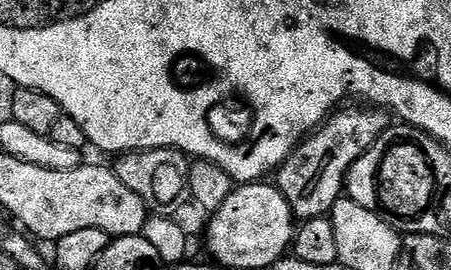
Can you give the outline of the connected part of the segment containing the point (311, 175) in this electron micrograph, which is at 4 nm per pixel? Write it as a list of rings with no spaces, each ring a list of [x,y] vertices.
[[[348,105],[333,111],[275,172],[275,186],[286,197],[293,216],[300,221],[327,216],[345,194],[348,171],[354,161],[369,151],[389,126],[389,112],[371,105]]]

